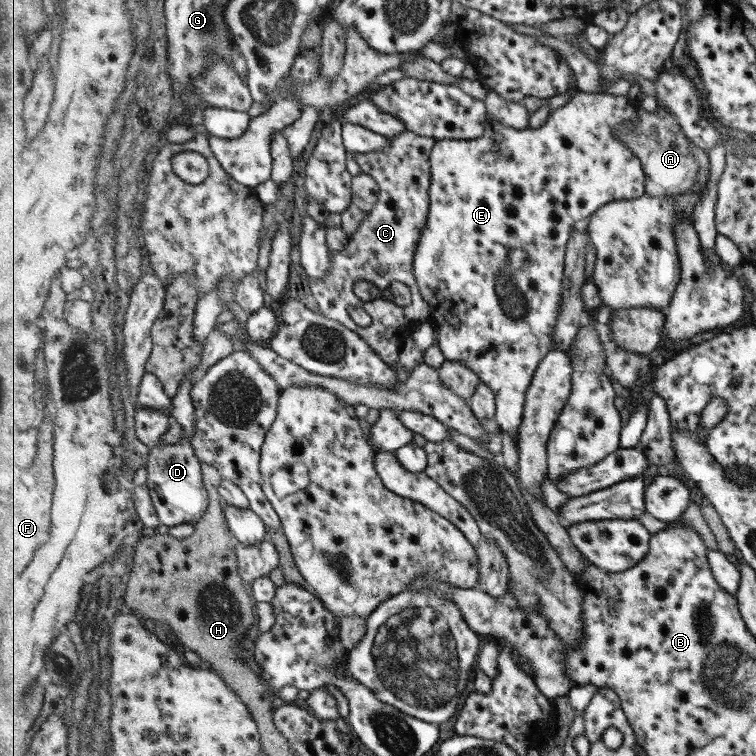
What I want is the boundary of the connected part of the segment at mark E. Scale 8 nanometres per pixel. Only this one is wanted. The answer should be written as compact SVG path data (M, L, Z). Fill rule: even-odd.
M583 91L575 92L574 97L563 108L554 110L547 122L534 129L523 129L505 126L489 116L485 127L485 132L480 138L475 140L441 140L435 144L431 153L430 163L432 166L432 185L430 186L430 216L427 219L425 231L418 242L418 250L414 256L414 275L417 276L418 285L422 295L430 307L430 320L438 333L440 348L447 361L457 361L457 363L467 364L469 369L475 371L481 379L481 383L487 383L495 393L497 415L495 420L500 425L501 430L509 432L518 450L518 436L521 426L526 419L526 396L534 383L535 372L547 354L552 351L559 351L555 343L555 327L558 324L560 308L562 307L562 292L565 291L566 276L566 250L568 242L572 237L575 228L585 224L591 215L594 215L601 207L618 200L633 200L646 194L647 173L643 168L642 160L631 150L629 146L619 140L615 134L623 124L636 126L640 122L640 110L631 104L628 95L621 96L604 92L587 93ZM523 248L527 250L527 260L529 268L513 270L510 263L511 250Z

